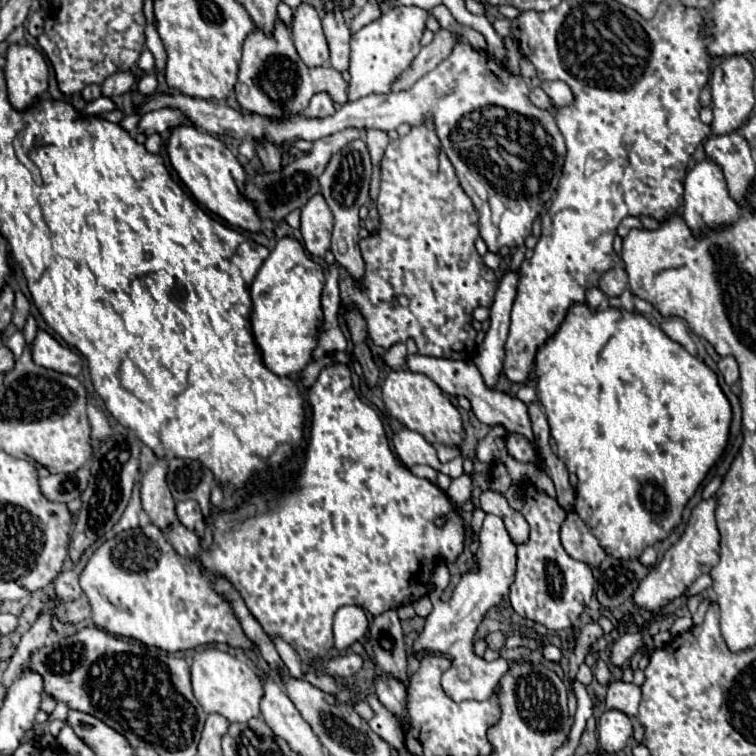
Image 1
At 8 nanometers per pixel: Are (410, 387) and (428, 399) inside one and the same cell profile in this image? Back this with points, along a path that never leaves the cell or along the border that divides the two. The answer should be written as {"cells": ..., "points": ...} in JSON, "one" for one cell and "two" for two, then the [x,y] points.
{"cells":"one","points":[[417,399]]}

